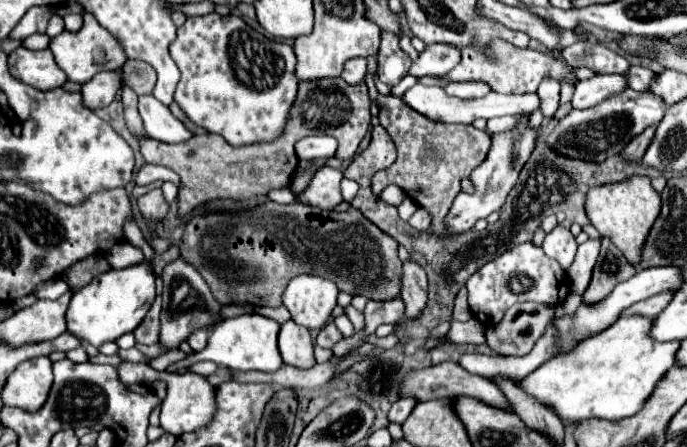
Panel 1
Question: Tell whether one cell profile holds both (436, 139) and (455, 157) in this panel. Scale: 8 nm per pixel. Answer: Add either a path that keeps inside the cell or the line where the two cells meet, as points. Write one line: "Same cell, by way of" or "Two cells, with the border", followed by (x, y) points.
Same cell, by way of (446, 146)

